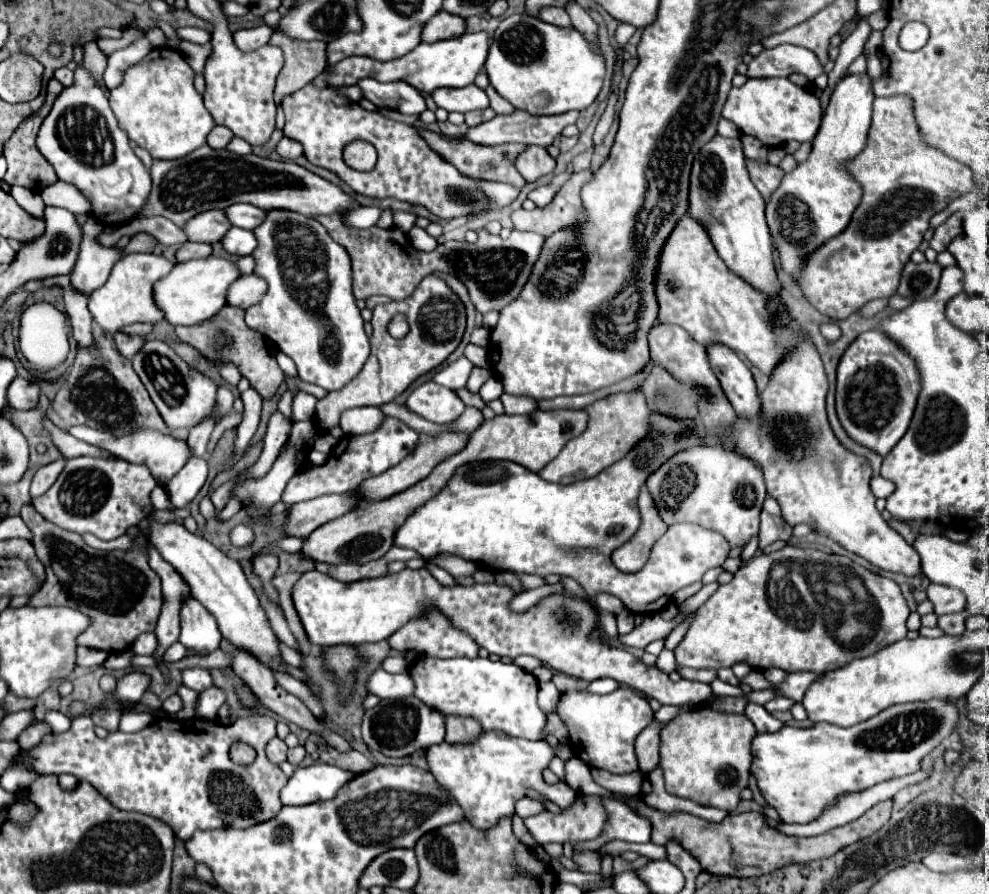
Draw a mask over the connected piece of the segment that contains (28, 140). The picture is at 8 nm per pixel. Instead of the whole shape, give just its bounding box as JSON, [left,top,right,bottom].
[3,78,63,192]

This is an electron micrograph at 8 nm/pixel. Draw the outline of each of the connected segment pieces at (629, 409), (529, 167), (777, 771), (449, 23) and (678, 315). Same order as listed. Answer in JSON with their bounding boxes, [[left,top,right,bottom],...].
[[539,390,649,484],[515,146,555,182],[751,700,959,822],[421,10,465,42],[655,216,787,374]]

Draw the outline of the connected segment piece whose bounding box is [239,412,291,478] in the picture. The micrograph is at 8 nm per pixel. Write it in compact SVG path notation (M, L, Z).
M273 412L271 418L269 418L269 424L267 424L265 448L263 448L259 460L247 472L239 474L239 478L247 476L247 474L251 474L255 478L265 476L267 470L271 470L271 464L275 462L275 458L279 454L279 448L289 440L289 434L291 434L291 420L287 420L281 412Z

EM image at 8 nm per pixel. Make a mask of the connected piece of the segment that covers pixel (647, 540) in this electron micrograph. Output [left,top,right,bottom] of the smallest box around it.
[611,486,667,572]

